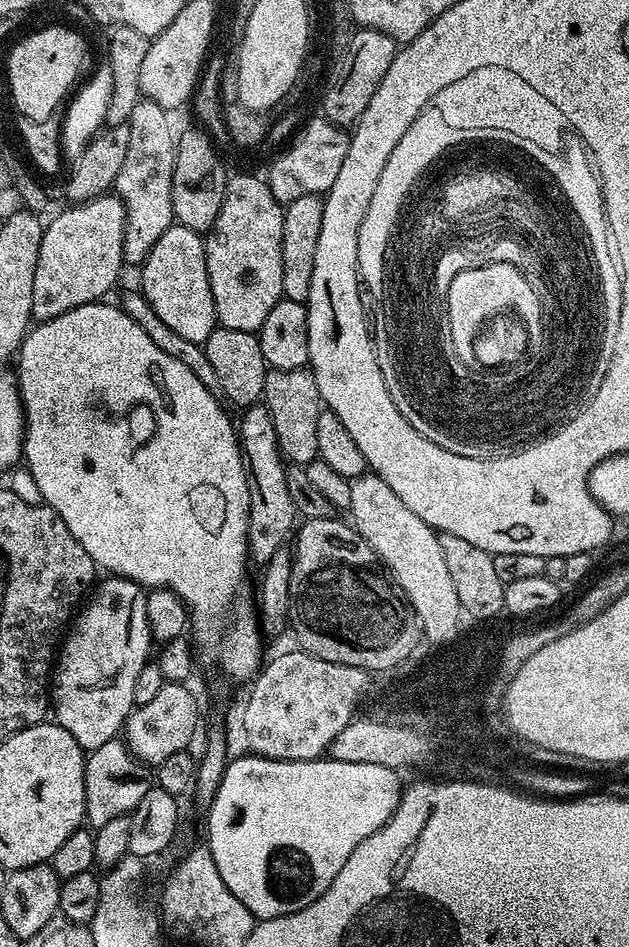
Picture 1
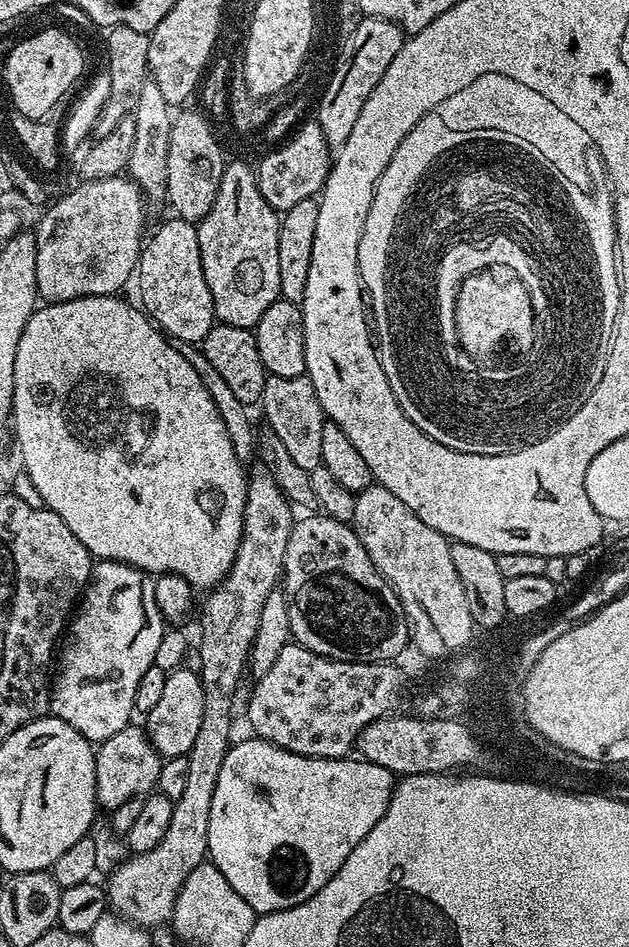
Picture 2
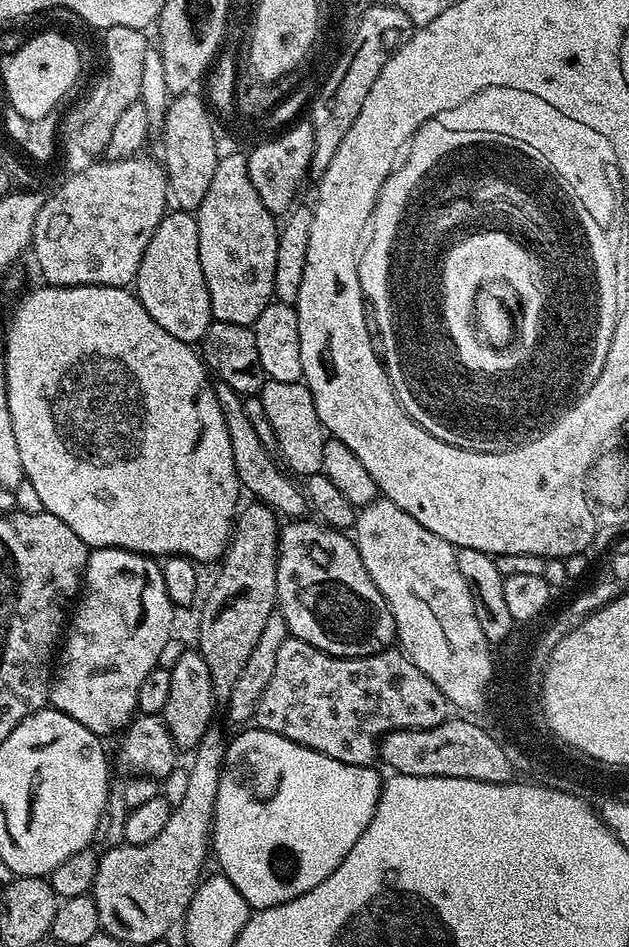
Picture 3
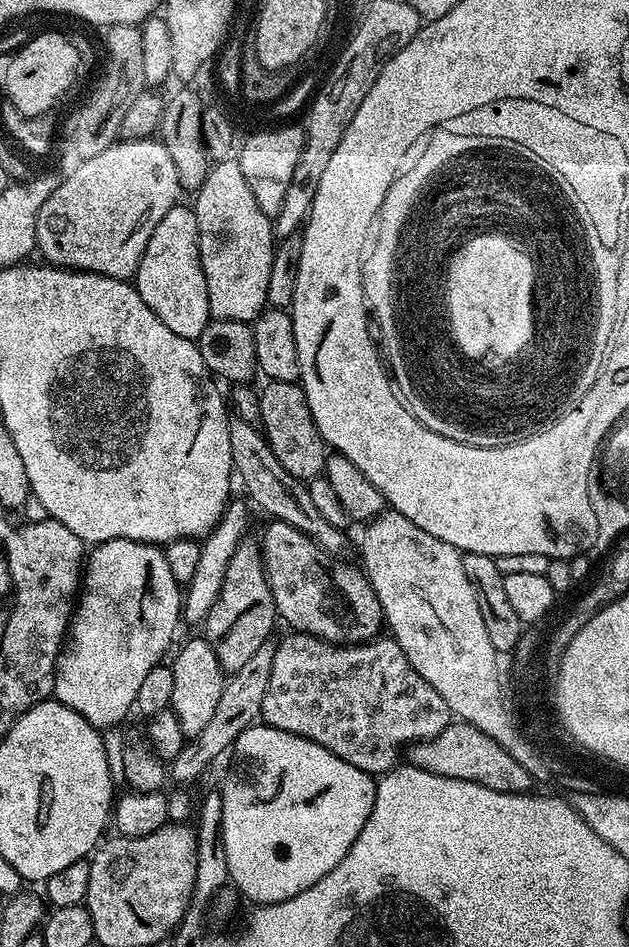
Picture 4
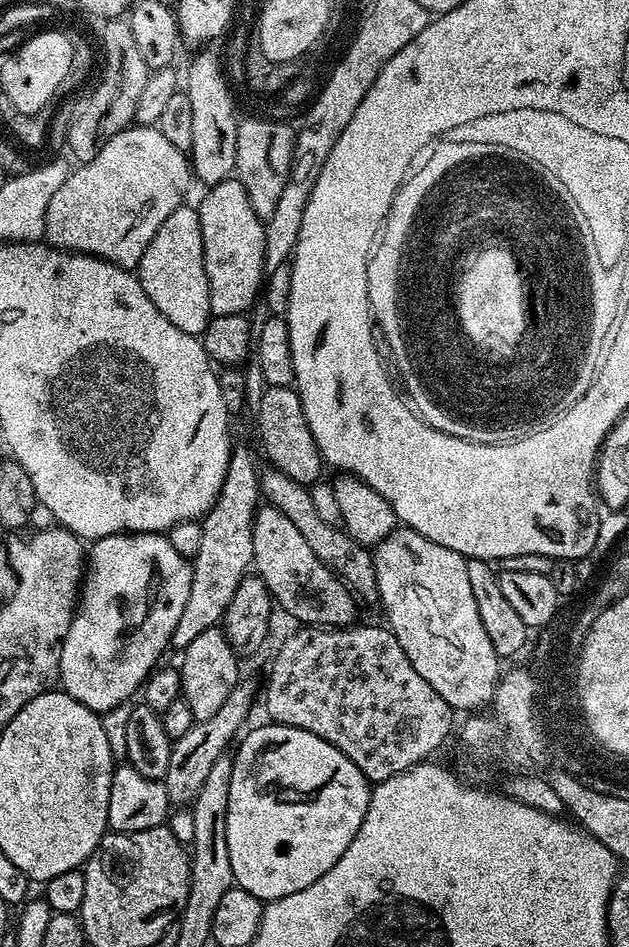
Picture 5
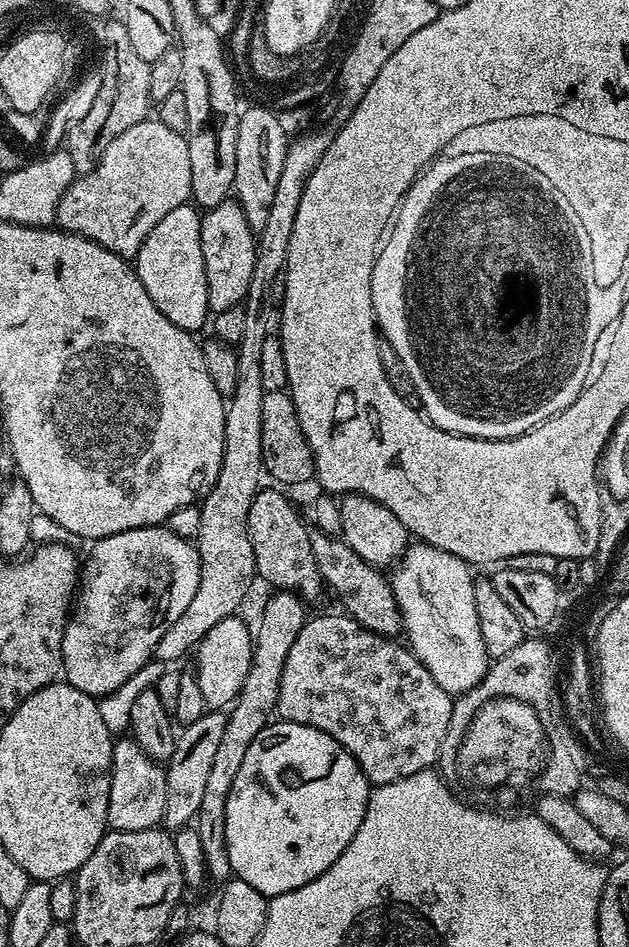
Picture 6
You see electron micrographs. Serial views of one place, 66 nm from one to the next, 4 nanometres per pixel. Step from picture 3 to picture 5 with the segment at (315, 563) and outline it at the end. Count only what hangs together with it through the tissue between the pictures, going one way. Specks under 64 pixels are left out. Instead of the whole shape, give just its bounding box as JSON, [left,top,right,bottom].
[252,506,357,628]

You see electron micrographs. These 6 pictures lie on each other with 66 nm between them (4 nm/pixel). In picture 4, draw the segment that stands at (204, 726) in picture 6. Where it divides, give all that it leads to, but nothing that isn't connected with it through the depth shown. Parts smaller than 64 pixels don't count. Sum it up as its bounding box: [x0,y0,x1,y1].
[170,642,276,786]

